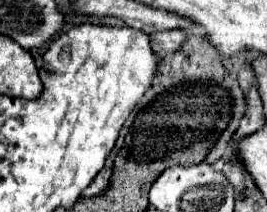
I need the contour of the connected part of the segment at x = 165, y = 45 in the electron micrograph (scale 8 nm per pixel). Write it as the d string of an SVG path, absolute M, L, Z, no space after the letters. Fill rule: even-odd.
M167 29L167 31L159 31L159 33L151 35L157 57L163 59L167 53L175 53L177 49L181 49L185 37L187 37L185 29Z

